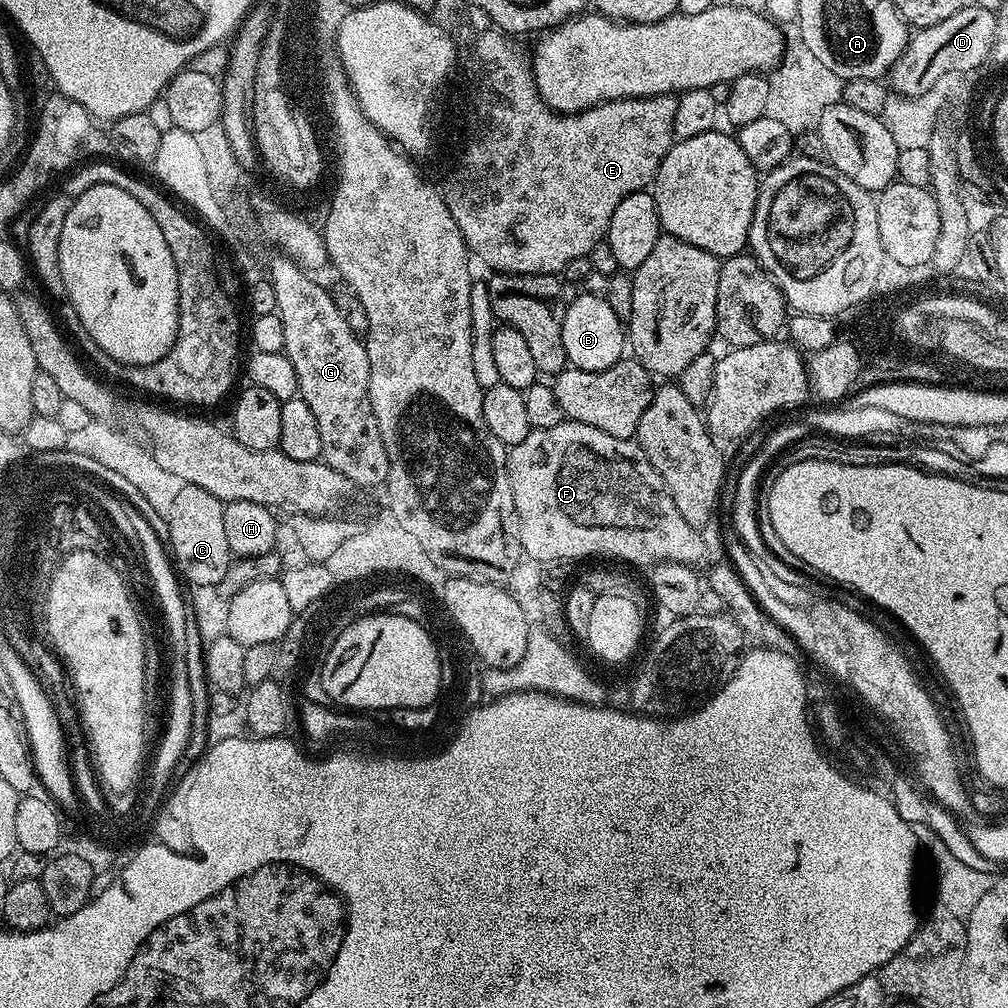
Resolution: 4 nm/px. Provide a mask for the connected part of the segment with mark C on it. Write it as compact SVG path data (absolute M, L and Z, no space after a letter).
M193 484L183 485L170 505L166 517L166 544L176 572L196 588L215 589L222 578L226 578L226 570L230 570L232 565L234 557L230 542L226 542L226 529L222 519L224 506L224 501L214 498L210 490L202 490L202 486Z

